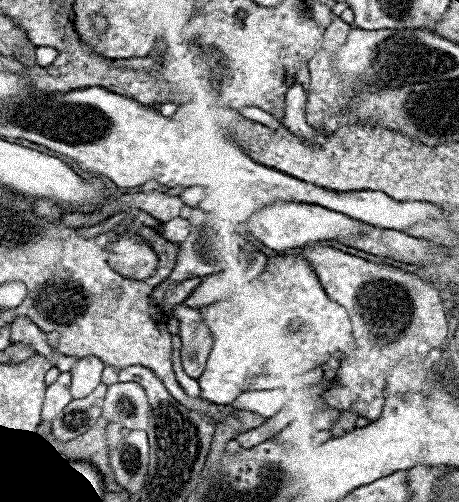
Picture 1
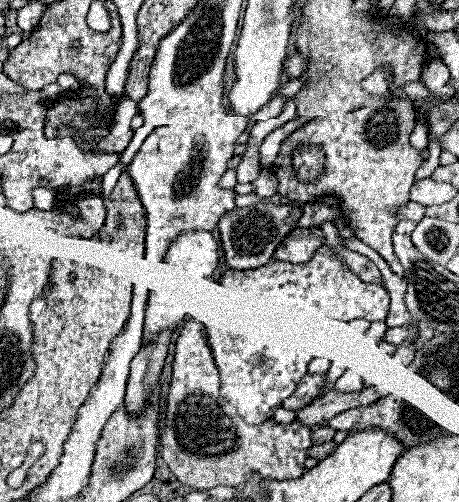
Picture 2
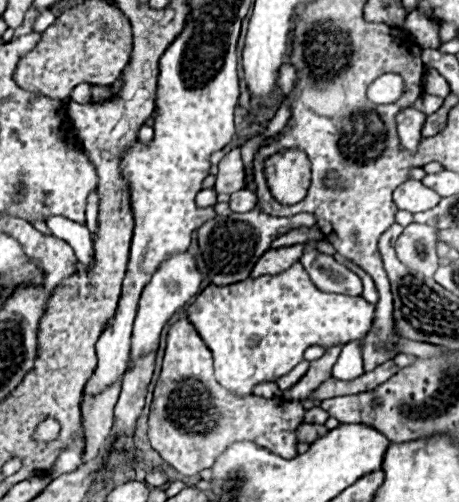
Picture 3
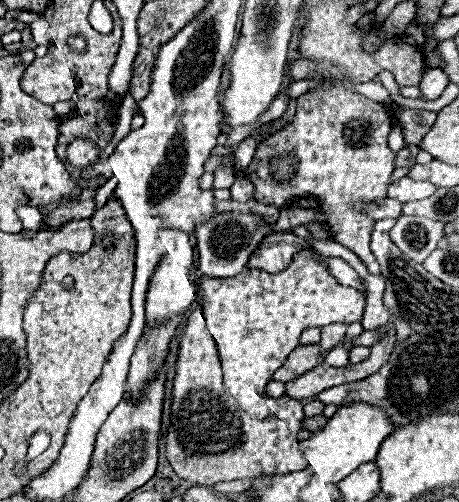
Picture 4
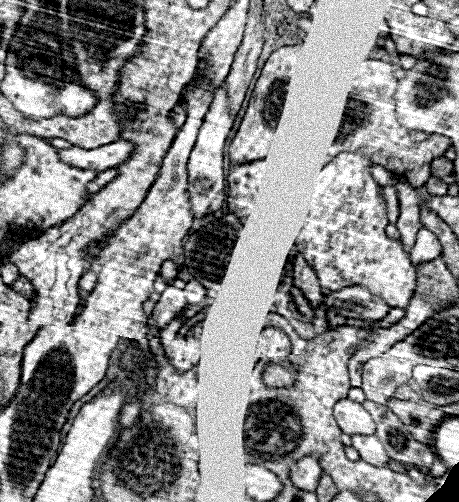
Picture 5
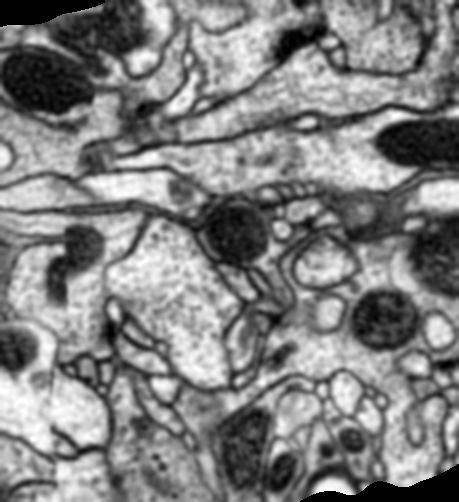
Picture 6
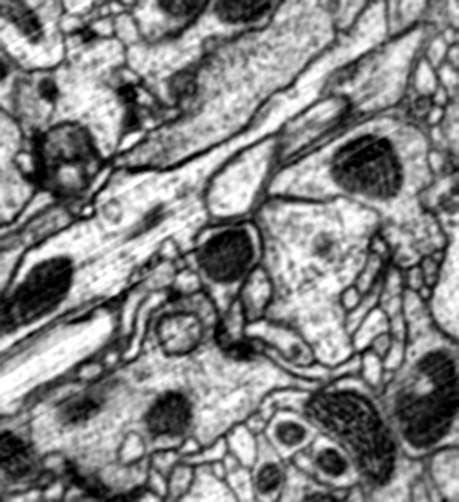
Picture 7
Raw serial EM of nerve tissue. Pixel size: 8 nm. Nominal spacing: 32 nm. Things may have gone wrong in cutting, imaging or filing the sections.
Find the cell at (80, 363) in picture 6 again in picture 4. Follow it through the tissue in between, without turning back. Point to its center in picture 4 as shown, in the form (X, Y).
(314, 424)

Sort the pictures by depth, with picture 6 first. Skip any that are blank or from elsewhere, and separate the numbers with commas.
6, 5, 3, 1, 7, 2, 4

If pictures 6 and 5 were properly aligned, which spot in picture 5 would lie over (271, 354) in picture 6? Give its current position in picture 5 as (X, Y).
(362, 335)

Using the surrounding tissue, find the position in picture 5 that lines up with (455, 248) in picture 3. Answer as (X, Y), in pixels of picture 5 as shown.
(415, 404)

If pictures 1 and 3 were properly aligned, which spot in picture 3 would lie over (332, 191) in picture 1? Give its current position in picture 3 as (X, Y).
(120, 304)

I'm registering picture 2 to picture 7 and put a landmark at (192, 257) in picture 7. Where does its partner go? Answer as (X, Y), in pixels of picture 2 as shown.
(241, 201)

